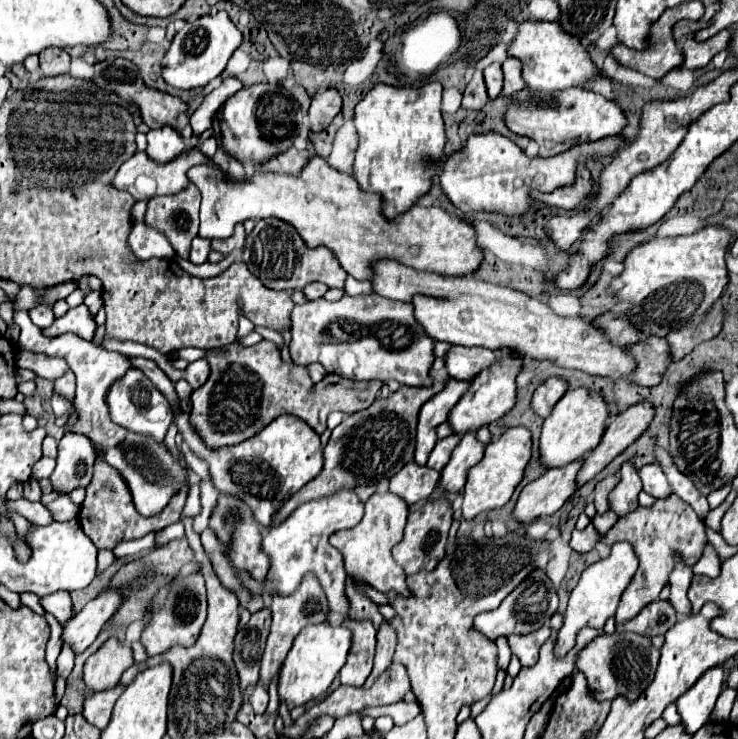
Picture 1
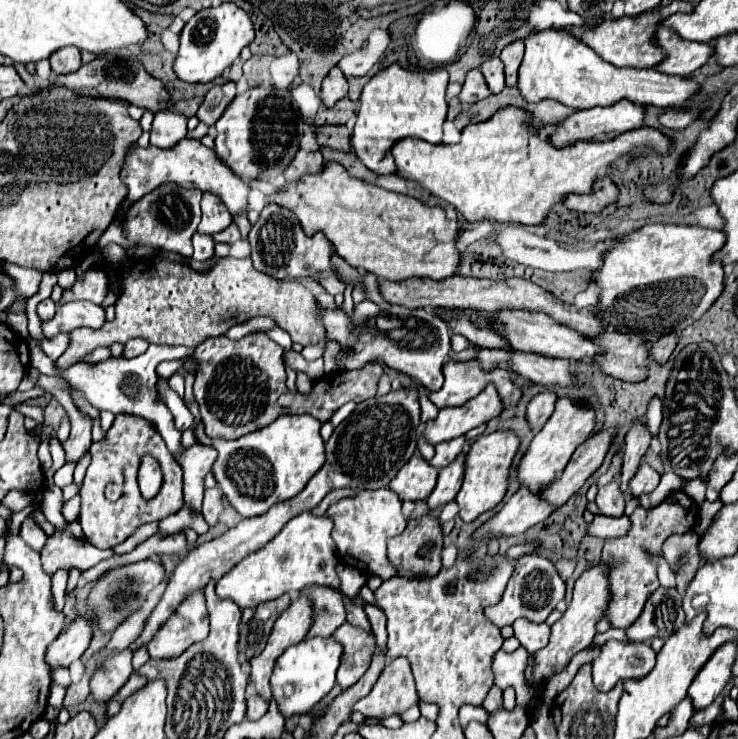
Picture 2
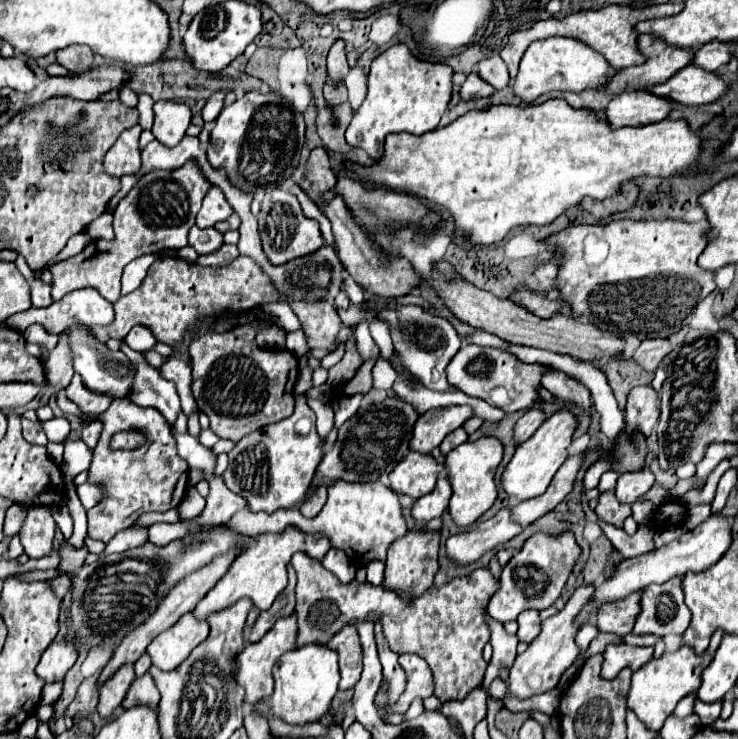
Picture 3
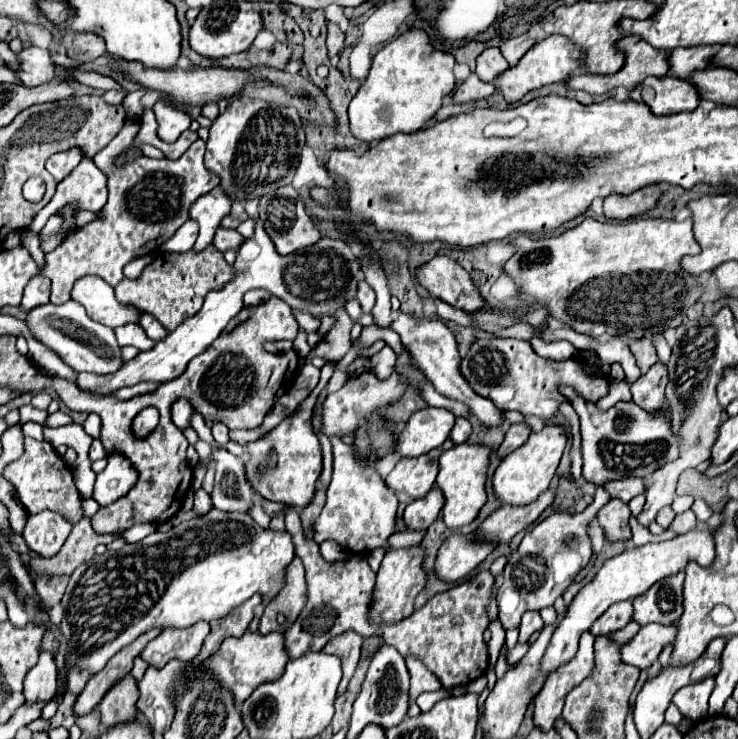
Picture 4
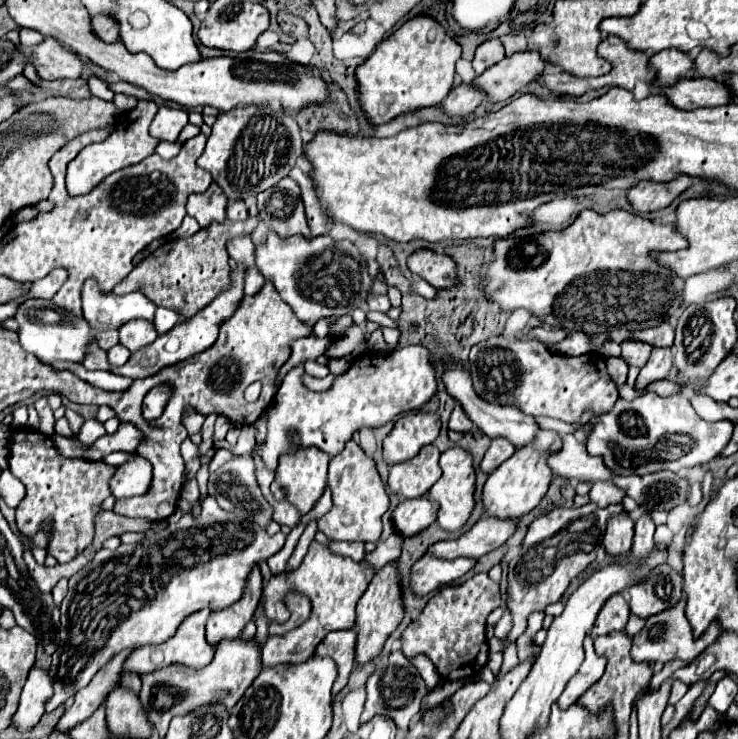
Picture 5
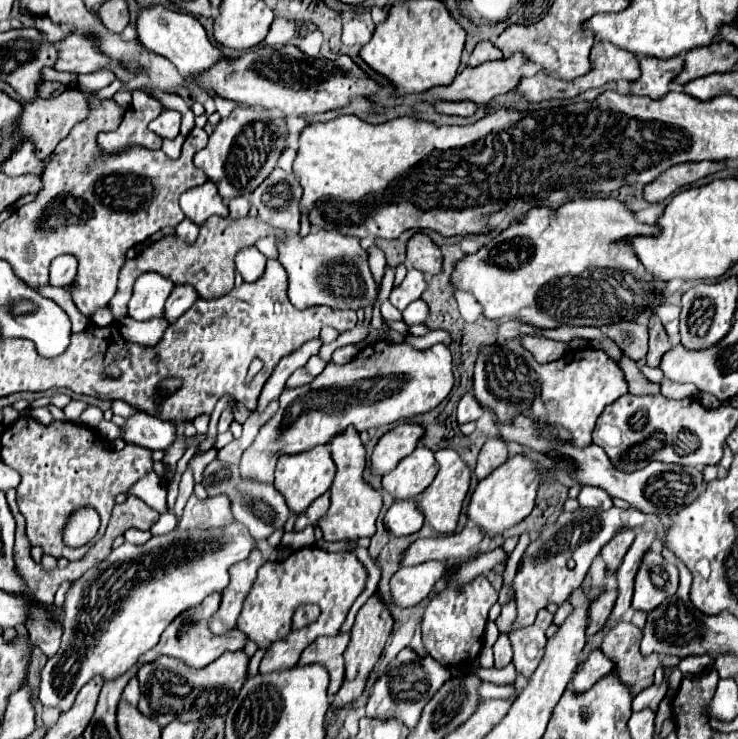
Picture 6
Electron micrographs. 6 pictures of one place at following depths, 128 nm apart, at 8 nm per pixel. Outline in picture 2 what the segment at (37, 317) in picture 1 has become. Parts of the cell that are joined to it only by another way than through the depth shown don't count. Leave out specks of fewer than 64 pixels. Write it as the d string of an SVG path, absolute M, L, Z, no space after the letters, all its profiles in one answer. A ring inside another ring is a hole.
M48 298L48 300L42 300L42 302L38 304L38 318L40 318L42 322L50 320L54 314L56 314L56 304L54 304L50 298Z

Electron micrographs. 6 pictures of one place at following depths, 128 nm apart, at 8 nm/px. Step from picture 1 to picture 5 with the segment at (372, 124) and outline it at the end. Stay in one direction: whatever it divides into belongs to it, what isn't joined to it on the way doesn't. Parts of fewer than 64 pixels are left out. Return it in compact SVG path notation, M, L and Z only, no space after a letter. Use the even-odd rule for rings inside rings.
M428 16L408 20L380 42L374 54L356 70L356 92L364 116L370 124L380 126L402 114L438 106L452 88L454 64L458 58L460 46L436 20Z

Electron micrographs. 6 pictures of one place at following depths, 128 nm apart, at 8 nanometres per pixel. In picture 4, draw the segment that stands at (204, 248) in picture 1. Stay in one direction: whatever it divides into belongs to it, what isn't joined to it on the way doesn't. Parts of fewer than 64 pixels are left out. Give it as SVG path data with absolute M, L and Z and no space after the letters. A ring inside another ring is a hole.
M188 220L182 224L182 228L162 246L166 252L188 252L198 238L198 224L194 220ZM219 227L214 236L214 246L216 246L220 252L225 252L228 248L230 248L230 250L236 250L242 242L244 242L244 238L242 238L235 229Z

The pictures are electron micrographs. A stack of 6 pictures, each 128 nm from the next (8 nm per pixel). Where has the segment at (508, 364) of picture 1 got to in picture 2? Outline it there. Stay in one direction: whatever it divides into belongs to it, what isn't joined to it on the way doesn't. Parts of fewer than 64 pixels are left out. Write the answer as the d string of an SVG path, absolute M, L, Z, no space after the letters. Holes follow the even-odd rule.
M492 384L484 388L476 398L468 400L458 408L442 408L434 422L424 424L422 434L430 444L440 444L456 436L464 436L468 430L486 424L504 410L502 400Z

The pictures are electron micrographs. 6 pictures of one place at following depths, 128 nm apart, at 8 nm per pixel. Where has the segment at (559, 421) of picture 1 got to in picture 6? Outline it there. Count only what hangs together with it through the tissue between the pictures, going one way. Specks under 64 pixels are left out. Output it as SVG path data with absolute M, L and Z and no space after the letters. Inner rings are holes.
M512 456L500 468L490 472L488 478L480 480L468 506L468 520L484 528L488 536L496 536L522 522L536 504L536 490L540 486L538 464L528 456Z

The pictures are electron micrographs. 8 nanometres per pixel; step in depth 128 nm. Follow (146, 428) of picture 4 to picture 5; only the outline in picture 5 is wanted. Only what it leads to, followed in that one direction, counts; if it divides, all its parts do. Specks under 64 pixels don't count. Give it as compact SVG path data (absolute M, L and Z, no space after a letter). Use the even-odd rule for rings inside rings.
M156 386L148 392L148 396L144 398L144 404L142 404L142 416L144 420L152 422L156 418L160 418L160 414L164 412L164 406L170 398L172 390L168 386Z

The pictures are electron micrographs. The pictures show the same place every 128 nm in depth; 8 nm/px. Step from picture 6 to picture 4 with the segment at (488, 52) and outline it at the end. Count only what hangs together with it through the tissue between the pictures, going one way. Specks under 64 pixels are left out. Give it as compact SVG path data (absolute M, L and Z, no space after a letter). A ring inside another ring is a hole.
M498 48L484 50L476 60L476 74L484 82L494 82L506 70L508 70L508 62L504 60Z

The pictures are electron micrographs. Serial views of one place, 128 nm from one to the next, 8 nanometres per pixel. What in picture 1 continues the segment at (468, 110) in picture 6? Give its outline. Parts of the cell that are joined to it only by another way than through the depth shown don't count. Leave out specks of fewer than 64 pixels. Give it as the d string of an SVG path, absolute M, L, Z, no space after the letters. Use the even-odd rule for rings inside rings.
M474 70L474 76L472 76L472 80L468 82L468 86L464 90L462 108L466 108L466 110L480 110L486 102L488 102L488 94L486 94L484 76L482 76L480 70Z

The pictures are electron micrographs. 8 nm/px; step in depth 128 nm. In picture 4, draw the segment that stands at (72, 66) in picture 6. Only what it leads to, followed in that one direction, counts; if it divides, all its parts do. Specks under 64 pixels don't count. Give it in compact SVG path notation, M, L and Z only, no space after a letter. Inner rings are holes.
M30 46L30 48L24 48L16 58L20 66L14 72L22 86L34 88L56 78L56 66L50 62L48 50Z

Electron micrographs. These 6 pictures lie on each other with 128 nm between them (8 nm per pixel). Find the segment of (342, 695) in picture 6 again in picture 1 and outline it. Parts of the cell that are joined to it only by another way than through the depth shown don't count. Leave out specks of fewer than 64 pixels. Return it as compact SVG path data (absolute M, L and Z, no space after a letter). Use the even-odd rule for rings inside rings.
M438 498L422 504L416 512L408 514L408 524L402 542L392 550L394 560L404 568L404 572L416 574L418 570L432 570L444 558L444 546L448 538L448 528L452 524L452 506L446 498Z

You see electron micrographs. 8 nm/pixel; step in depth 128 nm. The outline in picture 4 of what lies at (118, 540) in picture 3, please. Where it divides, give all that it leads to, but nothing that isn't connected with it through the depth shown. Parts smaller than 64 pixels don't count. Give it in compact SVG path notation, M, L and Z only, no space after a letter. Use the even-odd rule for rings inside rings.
M134 524L132 528L124 530L122 538L124 538L124 542L126 542L126 544L136 544L136 542L144 540L148 534L152 534L154 530L156 530L156 526L154 526L154 524Z

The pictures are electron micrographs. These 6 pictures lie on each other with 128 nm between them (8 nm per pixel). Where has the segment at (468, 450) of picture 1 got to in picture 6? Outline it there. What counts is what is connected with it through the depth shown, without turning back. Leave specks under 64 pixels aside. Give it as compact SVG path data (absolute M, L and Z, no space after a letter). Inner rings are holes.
M398 500L386 512L384 522L394 536L410 536L422 528L424 516L420 516L414 500Z

